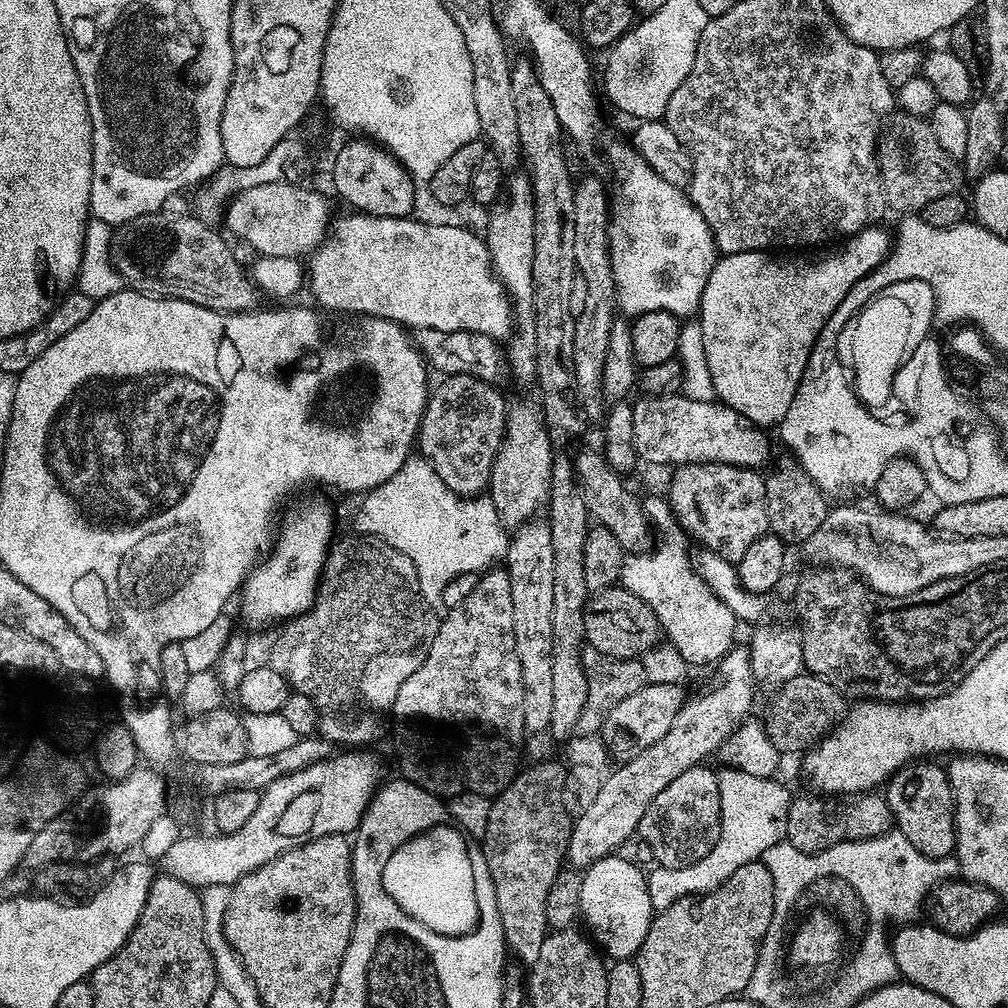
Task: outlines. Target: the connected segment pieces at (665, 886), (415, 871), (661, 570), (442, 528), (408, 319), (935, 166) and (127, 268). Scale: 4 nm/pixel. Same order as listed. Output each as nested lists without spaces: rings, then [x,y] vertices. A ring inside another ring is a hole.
[[[724,766],[716,772],[716,781],[720,795],[720,837],[714,842],[710,854],[698,858],[698,862],[690,866],[656,866],[653,872],[647,873],[653,909],[672,908],[690,894],[713,892],[726,882],[726,878],[730,878],[730,874],[734,874],[734,870],[738,870],[738,866],[760,860],[770,846],[781,843],[787,837],[786,818],[794,796],[779,784],[779,779],[770,776],[754,778],[754,774]]]
[[[440,830],[400,850],[386,868],[386,886],[394,902],[418,922],[443,936],[461,936],[476,928],[478,908],[466,840]]]
[[[660,544],[656,549],[636,550],[625,555],[620,584],[638,594],[658,618],[667,643],[673,644],[678,654],[695,656],[724,656],[734,646],[738,621],[736,616],[708,588],[700,577],[693,561],[676,544]],[[684,604],[690,608],[684,612]]]
[[[419,454],[409,456],[398,474],[394,474],[394,478],[386,478],[382,486],[372,489],[361,500],[364,501],[356,512],[355,531],[385,540],[390,546],[394,546],[394,550],[400,550],[402,554],[406,554],[406,558],[410,558],[410,562],[414,562],[420,593],[424,595],[428,607],[433,610],[444,608],[442,590],[446,590],[446,582],[450,582],[450,578],[458,578],[458,574],[471,572],[483,573],[499,561],[496,560],[499,556],[501,559],[507,553],[509,537],[500,522],[498,510],[494,510],[491,496],[481,494],[468,499],[457,496],[448,489],[446,482],[442,482],[442,478],[438,478],[432,465]]]
[[[396,214],[352,215],[356,216],[338,217],[332,224],[332,233],[327,233],[320,247],[306,260],[307,291],[312,291],[322,307],[332,312],[361,312],[361,317],[390,320],[408,330],[466,330],[486,334],[498,342],[511,333],[512,301],[492,269],[483,235],[475,236],[470,229],[456,224],[427,224],[424,220],[392,216]]]
[[[896,114],[891,117],[887,132],[878,148],[878,163],[884,196],[891,211],[916,214],[926,202],[961,191],[960,183],[966,180],[961,165],[938,146],[938,138],[934,138],[934,130],[927,119]]]
[[[161,210],[159,212],[151,212],[145,216],[139,216],[134,218],[129,224],[119,225],[113,231],[112,234],[112,265],[116,268],[116,272],[120,275],[121,281],[131,291],[133,292],[145,292],[147,296],[167,296],[173,300],[185,300],[186,302],[194,302],[198,306],[203,308],[209,308],[215,312],[251,312],[261,303],[259,300],[262,300],[261,293],[258,291],[255,284],[252,282],[251,275],[246,271],[245,265],[244,268],[242,265],[236,261],[236,256],[234,253],[228,249],[228,244],[219,236],[218,233],[214,232],[212,229],[199,215],[192,214],[192,216],[171,216],[168,213],[168,210]]]

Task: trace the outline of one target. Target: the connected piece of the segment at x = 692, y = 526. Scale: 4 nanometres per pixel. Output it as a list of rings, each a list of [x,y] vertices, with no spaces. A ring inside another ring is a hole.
[[[681,464],[675,469],[666,499],[671,515],[676,515],[677,522],[700,546],[733,562],[739,562],[754,538],[762,538],[769,531],[764,476],[754,468],[739,468],[729,464]],[[714,474],[718,474],[718,494],[714,486]],[[716,496],[722,502],[718,502],[714,508]],[[710,512],[718,512],[722,514],[722,518],[710,518],[710,524],[704,524],[702,516]],[[704,526],[714,526],[710,528],[710,534],[718,534],[718,538],[710,538]]]

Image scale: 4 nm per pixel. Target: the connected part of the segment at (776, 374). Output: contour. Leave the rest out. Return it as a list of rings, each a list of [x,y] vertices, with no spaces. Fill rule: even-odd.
[[[884,226],[855,232],[836,246],[841,248],[825,256],[792,254],[789,260],[779,260],[776,257],[779,255],[761,250],[729,252],[717,259],[706,282],[706,290],[702,290],[698,319],[702,326],[702,339],[706,342],[706,363],[710,366],[710,376],[714,378],[719,403],[742,414],[754,425],[780,425],[794,400],[812,347],[816,345],[818,334],[826,326],[830,314],[852,288],[869,279],[879,269],[880,263],[888,259],[894,240],[888,237],[886,229],[880,227]]]

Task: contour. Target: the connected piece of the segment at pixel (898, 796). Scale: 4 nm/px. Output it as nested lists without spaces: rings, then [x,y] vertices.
[[[913,762],[904,765],[886,781],[882,795],[890,806],[895,827],[922,854],[937,860],[943,856],[950,856],[956,850],[956,800],[952,797],[952,787],[948,781],[948,773],[936,762]]]

